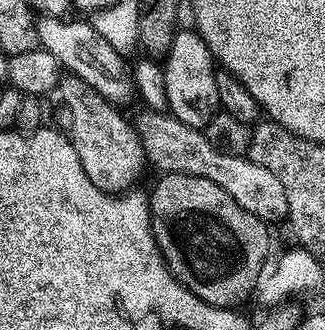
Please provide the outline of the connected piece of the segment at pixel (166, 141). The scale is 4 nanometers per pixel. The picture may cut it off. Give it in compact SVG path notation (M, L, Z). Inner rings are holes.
M157 112L147 117L149 117L147 120L138 122L137 129L148 161L153 166L161 168L160 171L184 173L212 180L219 187L225 188L237 204L246 211L253 212L263 221L273 222L281 219L284 221L290 215L285 186L275 172L257 164L246 155L219 150L202 129L185 125L171 114Z

